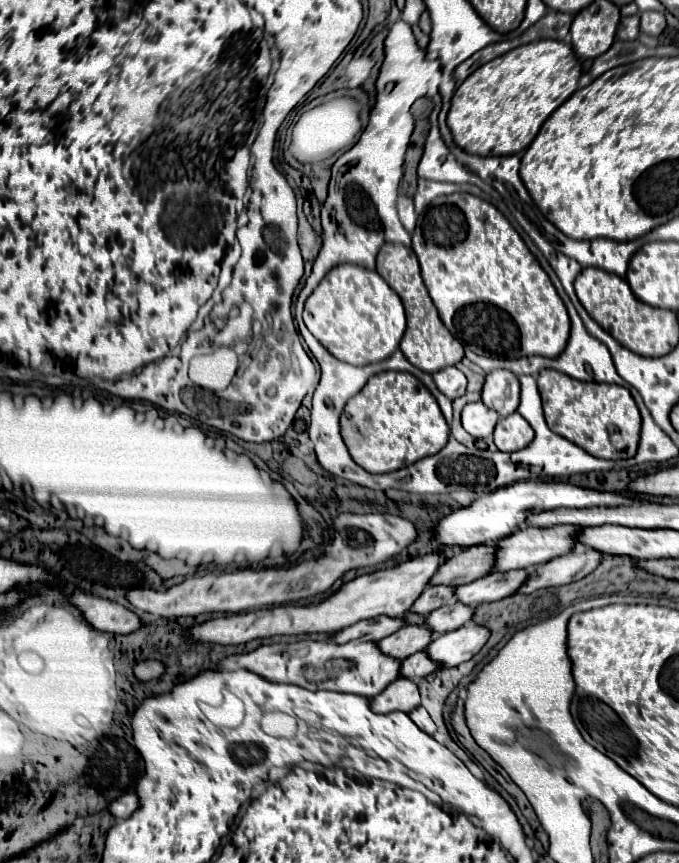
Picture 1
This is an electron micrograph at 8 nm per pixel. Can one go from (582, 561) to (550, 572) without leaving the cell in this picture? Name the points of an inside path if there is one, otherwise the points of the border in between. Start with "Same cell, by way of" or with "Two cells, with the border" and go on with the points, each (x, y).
Same cell, by way of (566, 565)

